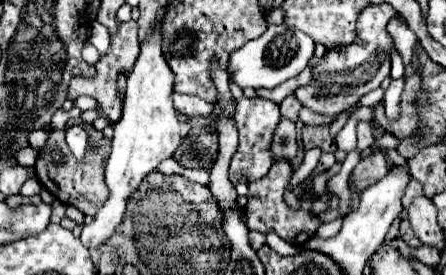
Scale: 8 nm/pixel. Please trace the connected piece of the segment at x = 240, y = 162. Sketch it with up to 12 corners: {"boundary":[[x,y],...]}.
{"boundary":[[260,97],[236,101],[238,151],[228,179],[264,177],[274,159],[278,105]]}

